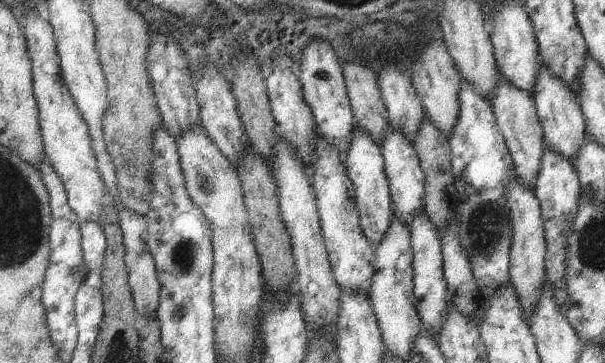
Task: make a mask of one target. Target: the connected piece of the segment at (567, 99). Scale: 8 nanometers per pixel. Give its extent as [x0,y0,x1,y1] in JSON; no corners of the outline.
[531,64,585,164]

